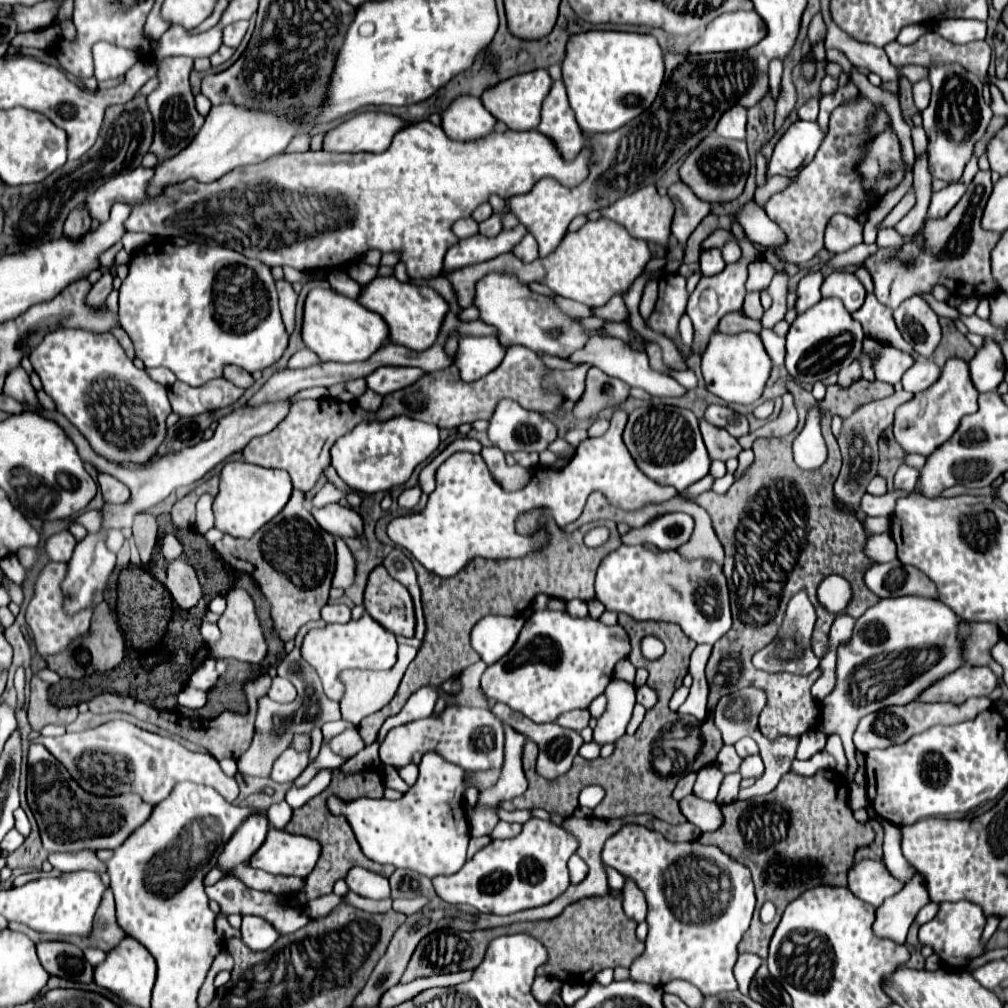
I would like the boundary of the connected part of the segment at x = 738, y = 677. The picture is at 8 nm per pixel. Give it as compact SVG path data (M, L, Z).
M856 381L854 385L842 389L838 385L828 385L826 397L816 401L810 391L802 389L802 405L818 407L822 411L822 435L828 447L828 459L822 467L804 471L794 463L792 441L796 433L780 439L758 439L752 447L756 459L724 495L706 491L694 497L694 503L708 511L712 527L726 551L724 575L728 579L730 601L732 601L732 629L716 641L712 655L706 665L706 677L710 685L708 709L714 709L722 695L736 693L744 687L756 685L766 693L766 707L760 713L760 731L766 739L778 741L780 737L800 737L802 733L816 727L816 717L820 705L812 699L811 687L821 675L818 668L810 675L790 675L790 673L766 673L752 665L752 655L766 647L778 633L786 605L790 597L804 589L806 583L814 583L814 607L820 623L826 623L830 631L836 615L828 613L826 607L816 599L816 587L828 575L846 577L852 587L852 601L846 613L854 619L864 615L878 597L864 587L864 571L874 565L864 559L860 547L864 547L864 527L852 517L844 515L834 505L832 483L836 481L842 465L840 447L830 431L834 415L842 419L850 417L858 407L890 397L894 387L882 381Z

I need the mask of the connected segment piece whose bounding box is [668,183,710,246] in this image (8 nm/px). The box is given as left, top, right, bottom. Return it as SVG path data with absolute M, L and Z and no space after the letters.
M674 183L668 187L668 197L675 204L675 214L671 224L671 233L683 246L686 239L692 235L692 231L698 227L698 223L710 213L708 203L700 203L684 183Z

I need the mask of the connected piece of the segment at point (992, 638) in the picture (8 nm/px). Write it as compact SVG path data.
M970 623L970 625L960 627L960 633L968 643L968 647L964 647L966 663L988 665L988 667L992 667L992 671L1002 671L1002 667L990 657L992 645L996 645L1000 641L1000 631L996 625L992 625L992 623Z

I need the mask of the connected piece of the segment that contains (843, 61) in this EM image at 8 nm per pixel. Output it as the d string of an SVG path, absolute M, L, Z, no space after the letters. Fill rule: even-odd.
M827 49L826 59L829 62L837 63L842 67L842 70L850 76L852 70L852 64L848 61L847 57L837 49Z

